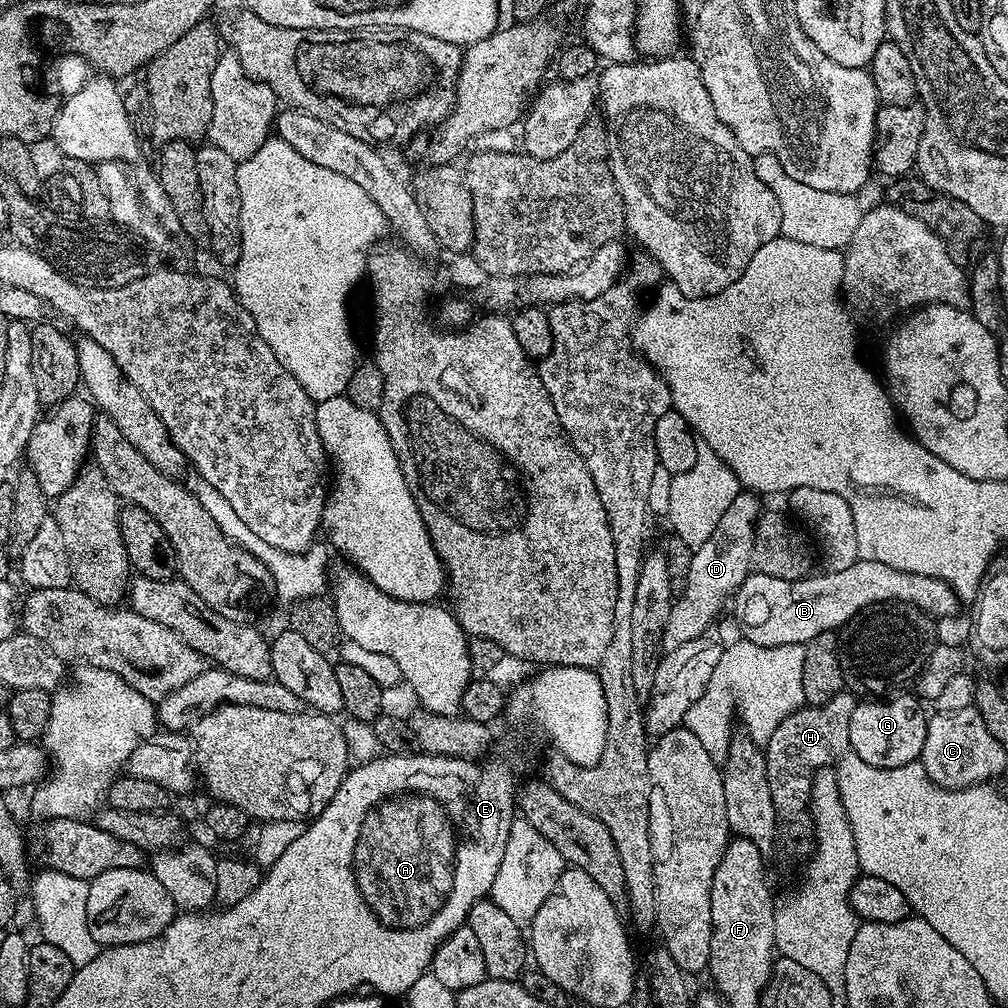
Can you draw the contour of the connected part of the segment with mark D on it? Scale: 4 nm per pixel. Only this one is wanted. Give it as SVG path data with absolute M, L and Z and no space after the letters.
M742 494L730 504L730 510L722 516L722 522L706 544L700 545L692 554L688 577L683 581L684 593L675 597L670 618L666 622L664 642L665 653L672 653L692 639L705 635L724 608L728 599L733 599L737 590L753 571L752 551L756 541L756 525L762 515L757 497Z

